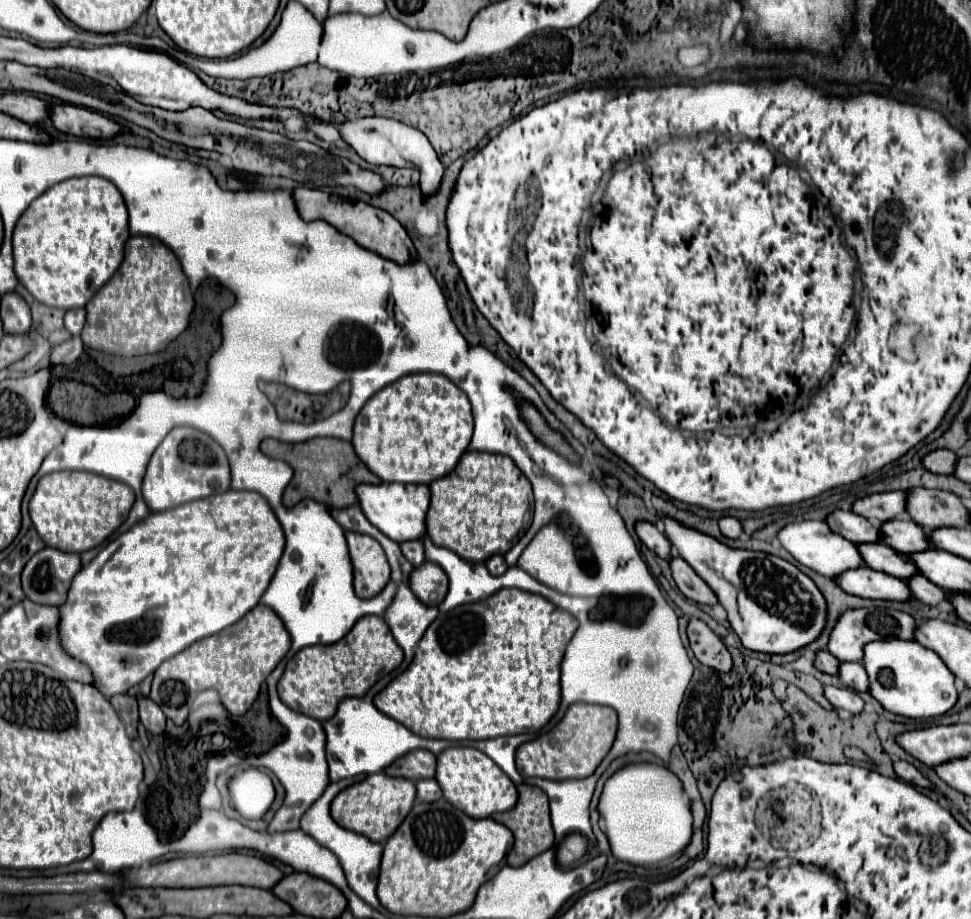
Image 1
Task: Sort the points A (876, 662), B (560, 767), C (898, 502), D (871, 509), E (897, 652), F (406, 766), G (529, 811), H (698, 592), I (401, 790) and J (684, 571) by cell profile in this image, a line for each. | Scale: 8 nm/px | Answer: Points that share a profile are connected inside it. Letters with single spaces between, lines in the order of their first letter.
A E
B
C D
F
G
H J
I

